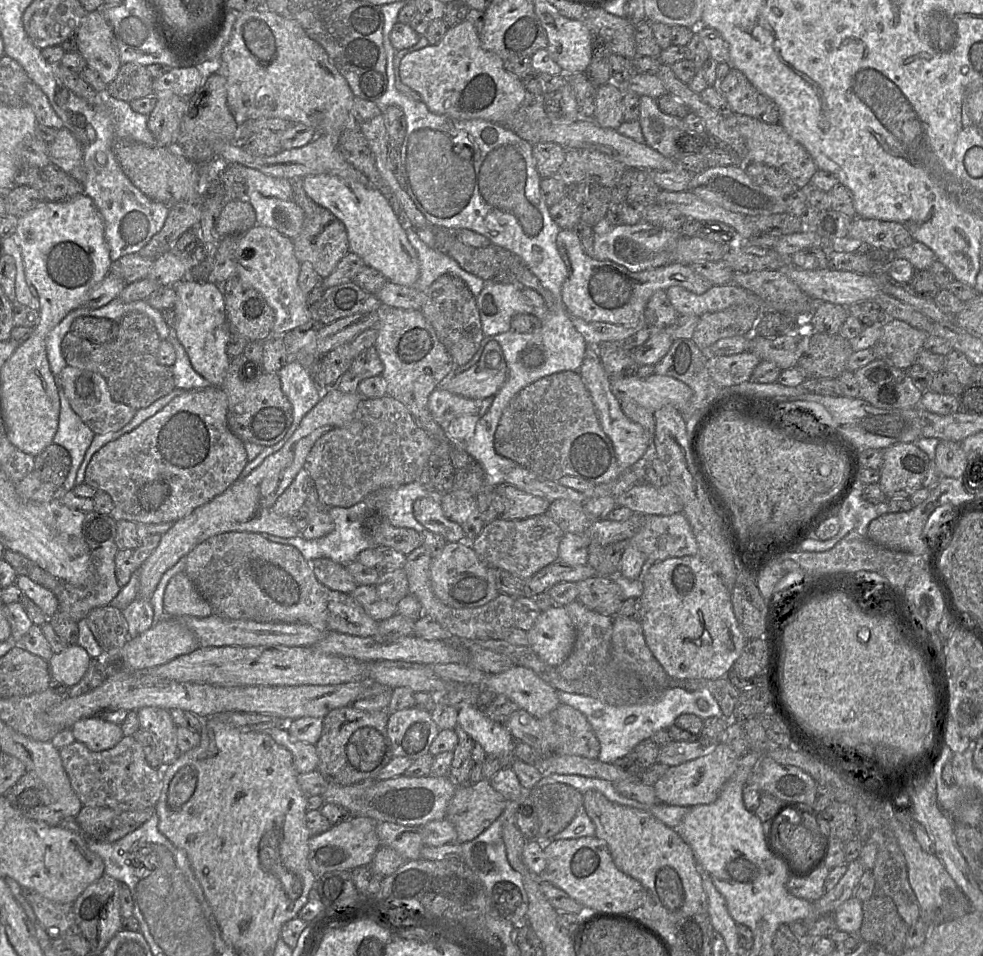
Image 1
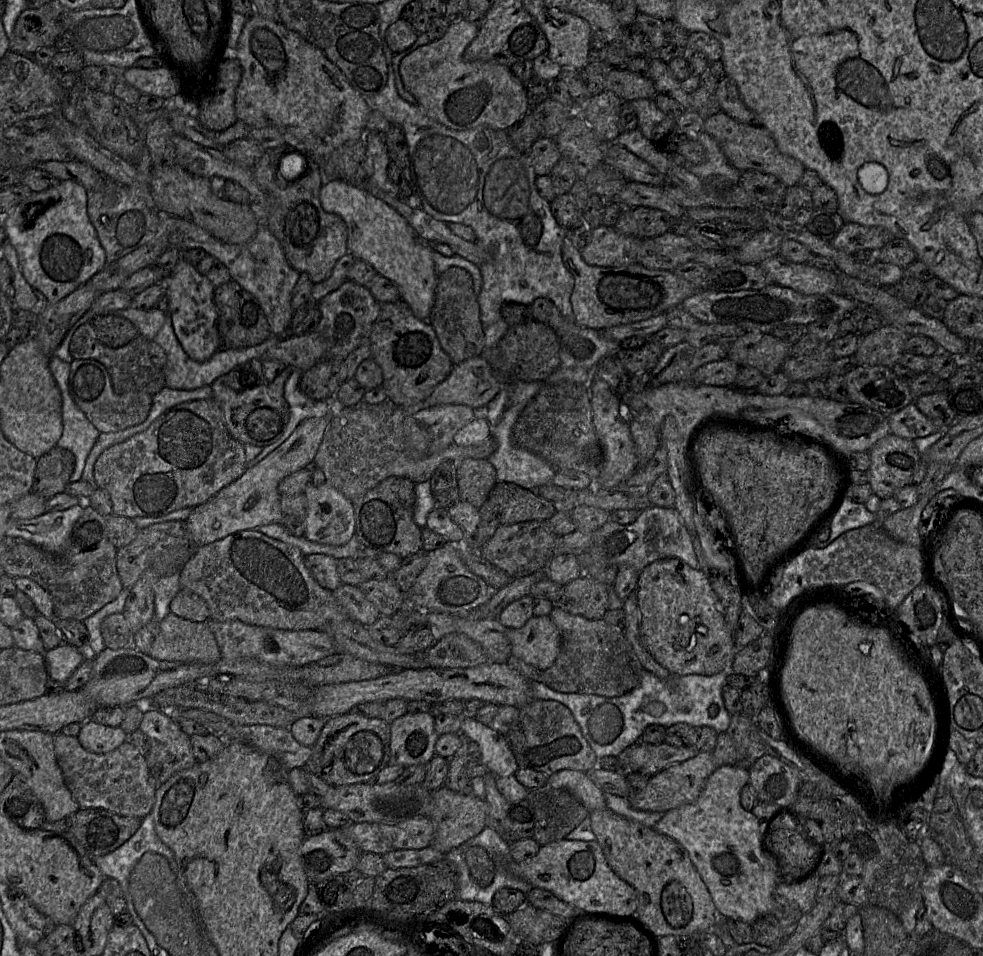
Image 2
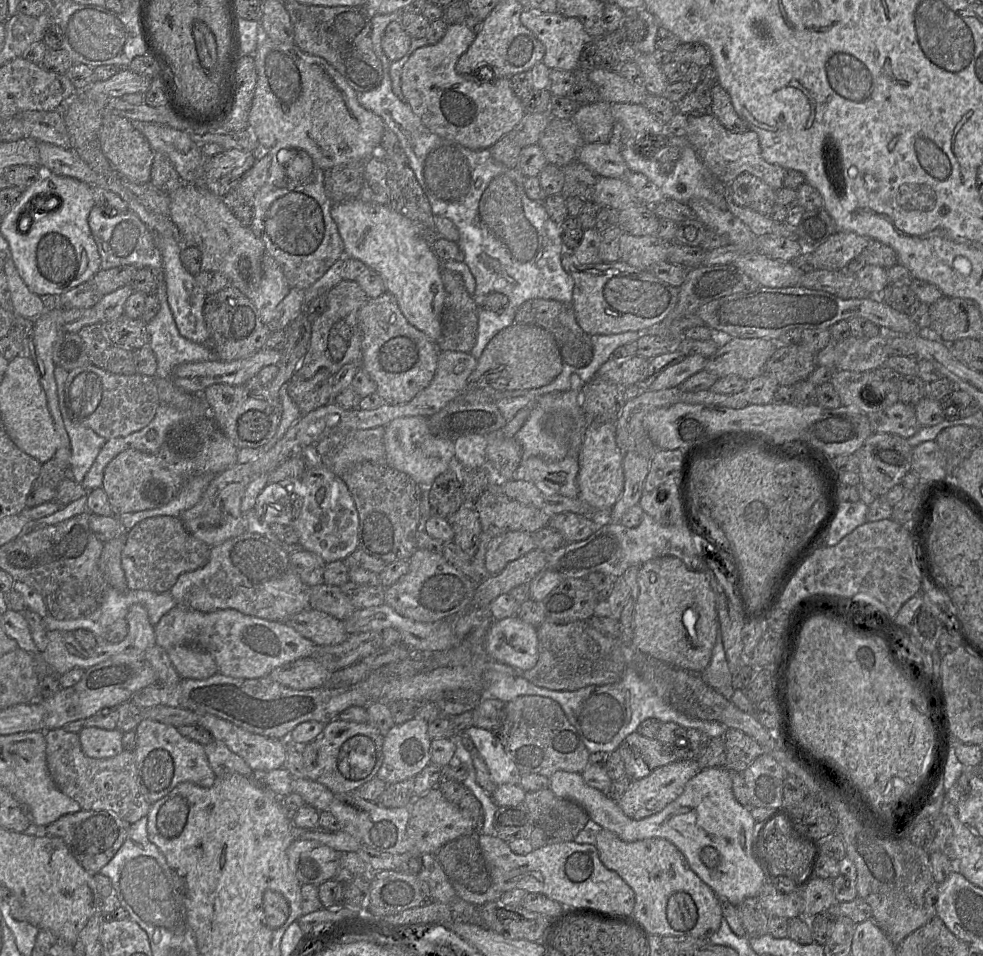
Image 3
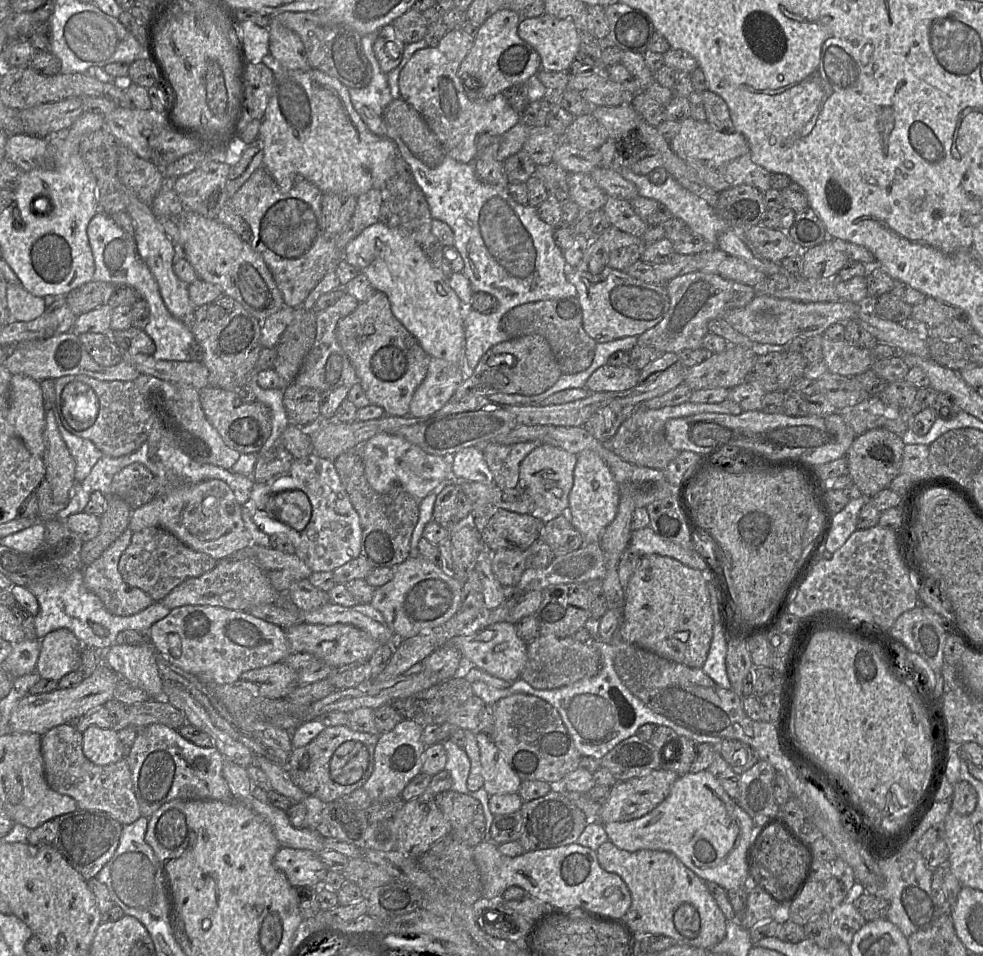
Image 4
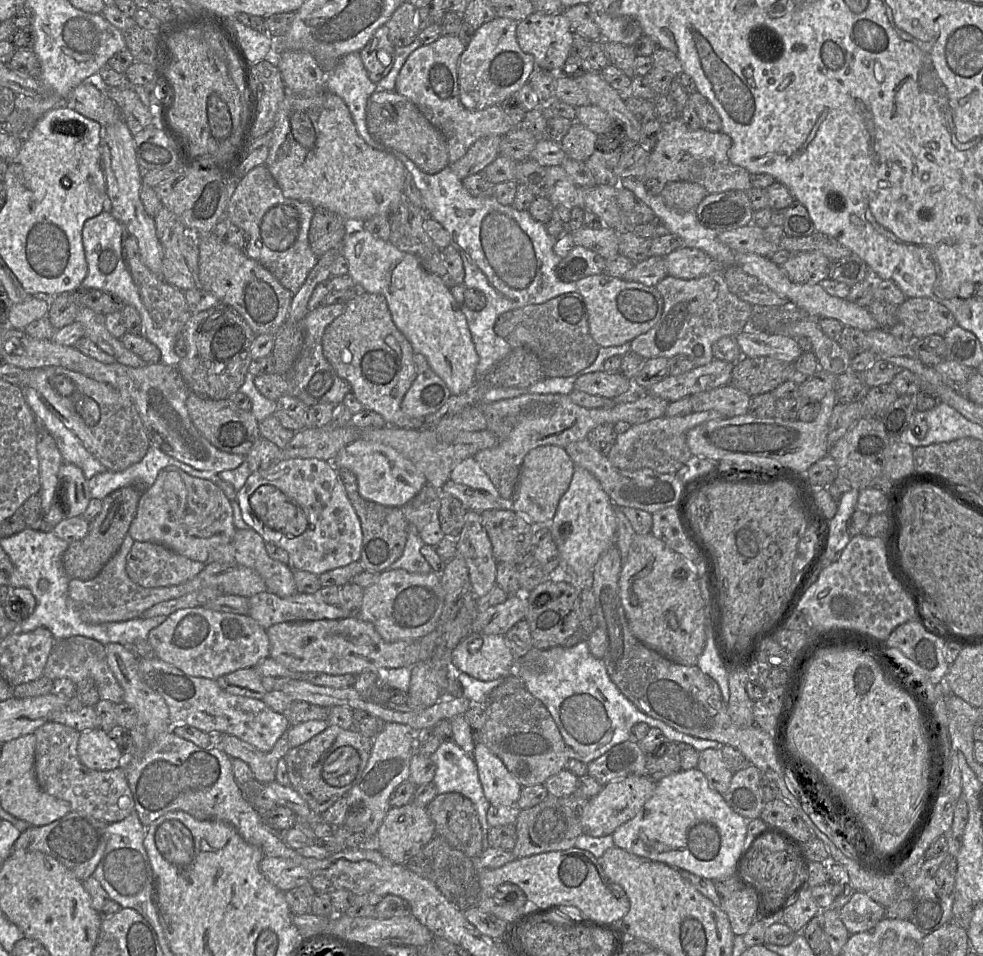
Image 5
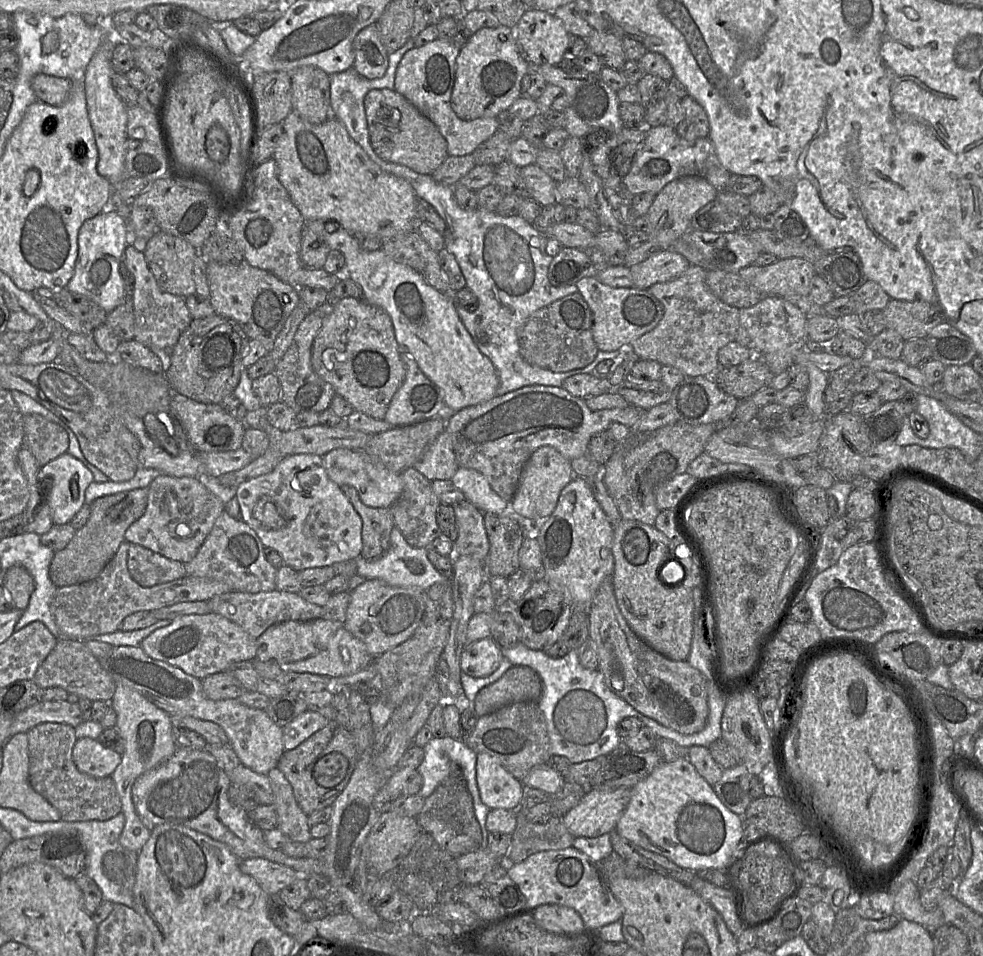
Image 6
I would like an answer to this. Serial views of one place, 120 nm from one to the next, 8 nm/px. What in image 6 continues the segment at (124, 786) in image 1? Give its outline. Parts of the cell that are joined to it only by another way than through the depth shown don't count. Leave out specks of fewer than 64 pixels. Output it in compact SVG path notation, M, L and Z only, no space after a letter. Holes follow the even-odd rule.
M42 723L29 730L27 737L30 784L58 810L61 820L107 821L121 812L121 800L112 777L95 778L76 767L72 754L77 741L74 727L62 723Z

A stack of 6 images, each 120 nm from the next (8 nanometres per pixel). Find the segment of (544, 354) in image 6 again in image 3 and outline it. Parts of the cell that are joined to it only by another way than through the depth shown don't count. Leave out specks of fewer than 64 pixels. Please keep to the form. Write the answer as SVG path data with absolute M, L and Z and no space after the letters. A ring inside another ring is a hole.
M531 299L517 308L514 323L534 325L548 331L554 338L563 363L576 368L587 366L593 358L593 345L591 336L578 324L572 303L563 303L556 300Z

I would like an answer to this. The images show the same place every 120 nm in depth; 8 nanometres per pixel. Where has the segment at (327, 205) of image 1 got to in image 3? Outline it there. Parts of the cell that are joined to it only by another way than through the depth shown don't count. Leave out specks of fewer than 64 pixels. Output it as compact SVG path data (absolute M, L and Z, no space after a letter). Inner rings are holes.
M358 198L333 203L330 214L337 225L344 245L344 256L360 260L384 281L386 292L395 296L406 320L437 344L441 335L441 314L444 305L444 286L441 280L441 261L431 245L420 236L420 231L406 217L386 204L364 202Z

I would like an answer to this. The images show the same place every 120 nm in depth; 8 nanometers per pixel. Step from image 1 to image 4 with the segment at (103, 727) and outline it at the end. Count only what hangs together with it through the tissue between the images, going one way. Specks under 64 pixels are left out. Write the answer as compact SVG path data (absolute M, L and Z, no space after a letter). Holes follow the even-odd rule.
M89 727L82 734L84 756L95 765L105 766L124 758L118 735L111 728Z

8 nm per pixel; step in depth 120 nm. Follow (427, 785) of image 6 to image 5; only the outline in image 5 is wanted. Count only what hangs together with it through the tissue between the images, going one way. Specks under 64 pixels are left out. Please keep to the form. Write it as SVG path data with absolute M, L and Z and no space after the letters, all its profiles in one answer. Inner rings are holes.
M442 742L430 757L436 766L432 782L437 795L457 792L472 801L482 827L483 851L489 848L490 826L487 812L491 804L484 795L473 757L465 753L455 742Z

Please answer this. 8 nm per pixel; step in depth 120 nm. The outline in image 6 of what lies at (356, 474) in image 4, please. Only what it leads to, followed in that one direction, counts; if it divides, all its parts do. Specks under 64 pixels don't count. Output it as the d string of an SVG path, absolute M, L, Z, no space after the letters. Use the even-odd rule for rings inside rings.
M340 486L362 520L361 556L368 561L377 561L384 557L390 548L390 534L395 527L390 508L372 508L366 506L352 486Z

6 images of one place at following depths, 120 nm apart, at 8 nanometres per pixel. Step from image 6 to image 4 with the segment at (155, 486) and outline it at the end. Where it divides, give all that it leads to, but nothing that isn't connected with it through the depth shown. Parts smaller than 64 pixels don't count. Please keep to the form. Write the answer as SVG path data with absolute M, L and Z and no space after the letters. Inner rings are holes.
M210 479L197 484L174 485L156 495L143 506L132 510L129 528L138 532L148 527L161 527L185 545L216 561L230 558L251 544L242 519L242 506L230 487L222 480Z

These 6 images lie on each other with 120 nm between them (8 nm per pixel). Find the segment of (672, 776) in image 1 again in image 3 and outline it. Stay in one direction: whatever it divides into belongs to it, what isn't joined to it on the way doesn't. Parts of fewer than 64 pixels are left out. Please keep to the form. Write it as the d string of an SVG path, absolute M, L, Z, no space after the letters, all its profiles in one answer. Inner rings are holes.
M677 760L659 767L648 776L634 780L617 804L623 813L633 820L650 817L673 802L683 792L686 783L700 771L697 760Z

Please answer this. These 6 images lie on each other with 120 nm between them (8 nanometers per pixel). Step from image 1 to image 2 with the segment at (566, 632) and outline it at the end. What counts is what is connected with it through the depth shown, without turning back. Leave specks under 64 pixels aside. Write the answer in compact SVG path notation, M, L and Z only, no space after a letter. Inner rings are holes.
M533 616L523 627L509 629L511 655L544 671L561 650L561 635L550 616Z

